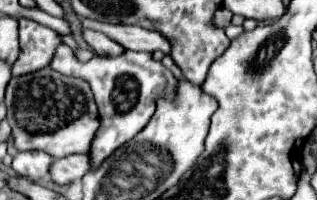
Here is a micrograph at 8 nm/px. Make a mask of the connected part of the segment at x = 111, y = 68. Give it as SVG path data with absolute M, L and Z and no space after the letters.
M60 44L56 48L56 54L52 56L50 68L66 76L84 78L94 92L94 98L100 110L100 130L90 148L92 168L98 168L102 160L106 160L116 148L132 140L152 118L156 110L156 100L162 96L170 96L176 88L176 78L172 76L172 72L164 68L162 62L154 60L152 54L148 52L126 50L124 54L116 58L94 56L90 62L80 64L74 58L74 54L68 54L68 46Z

